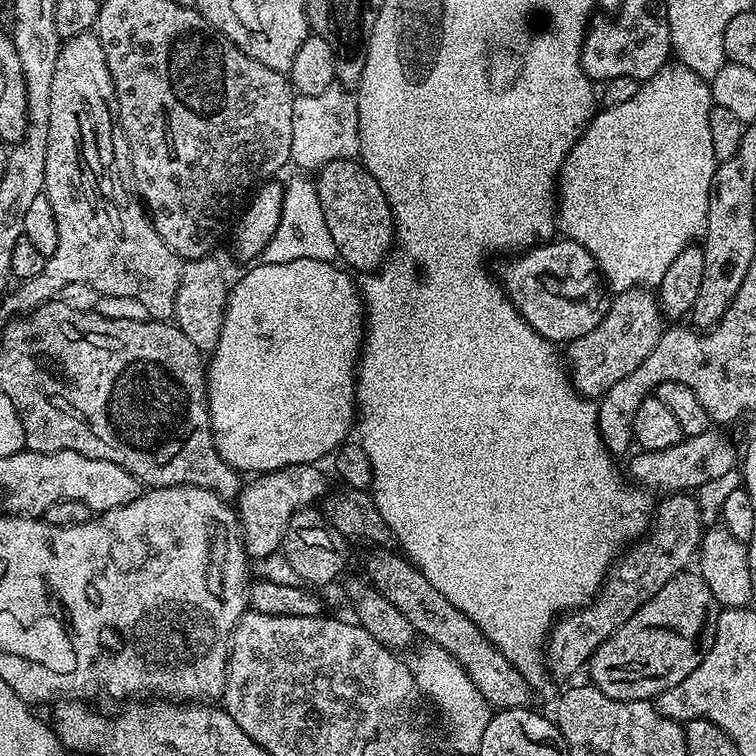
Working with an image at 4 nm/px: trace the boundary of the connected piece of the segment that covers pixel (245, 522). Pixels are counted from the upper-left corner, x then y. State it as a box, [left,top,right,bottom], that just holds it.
[236,464,327,559]

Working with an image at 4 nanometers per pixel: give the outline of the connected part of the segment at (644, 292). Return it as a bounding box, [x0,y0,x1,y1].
[566,286,666,398]

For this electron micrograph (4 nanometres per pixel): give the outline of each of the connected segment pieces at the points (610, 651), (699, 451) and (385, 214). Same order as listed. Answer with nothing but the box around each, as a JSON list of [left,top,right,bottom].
[[586,571,718,700],[630,428,738,492],[314,158,394,272]]

